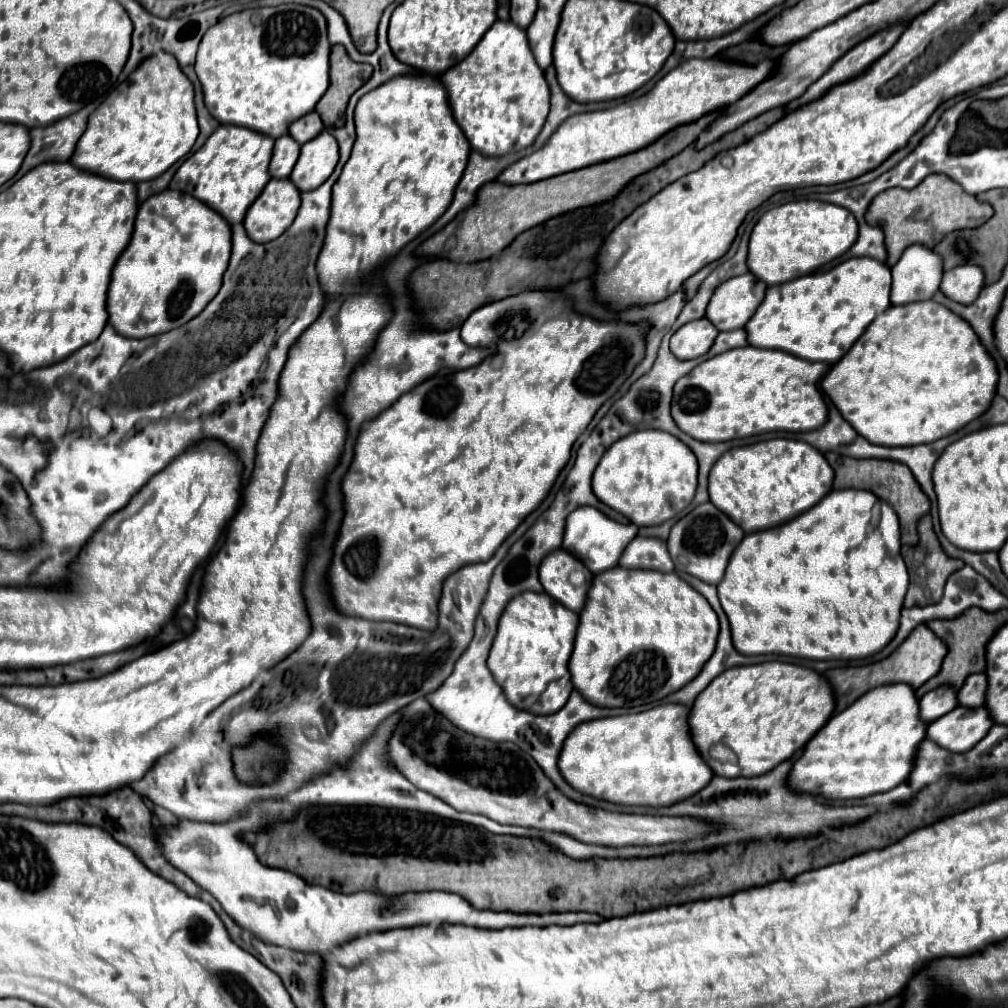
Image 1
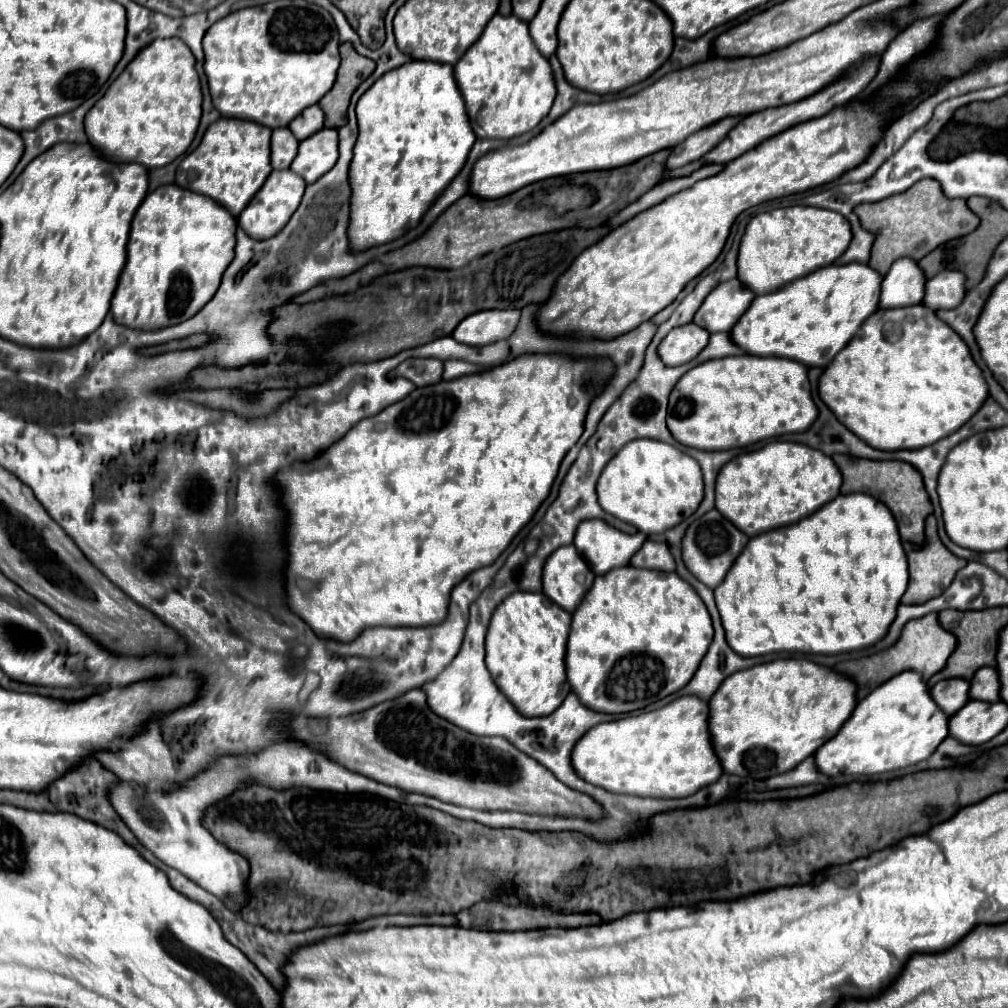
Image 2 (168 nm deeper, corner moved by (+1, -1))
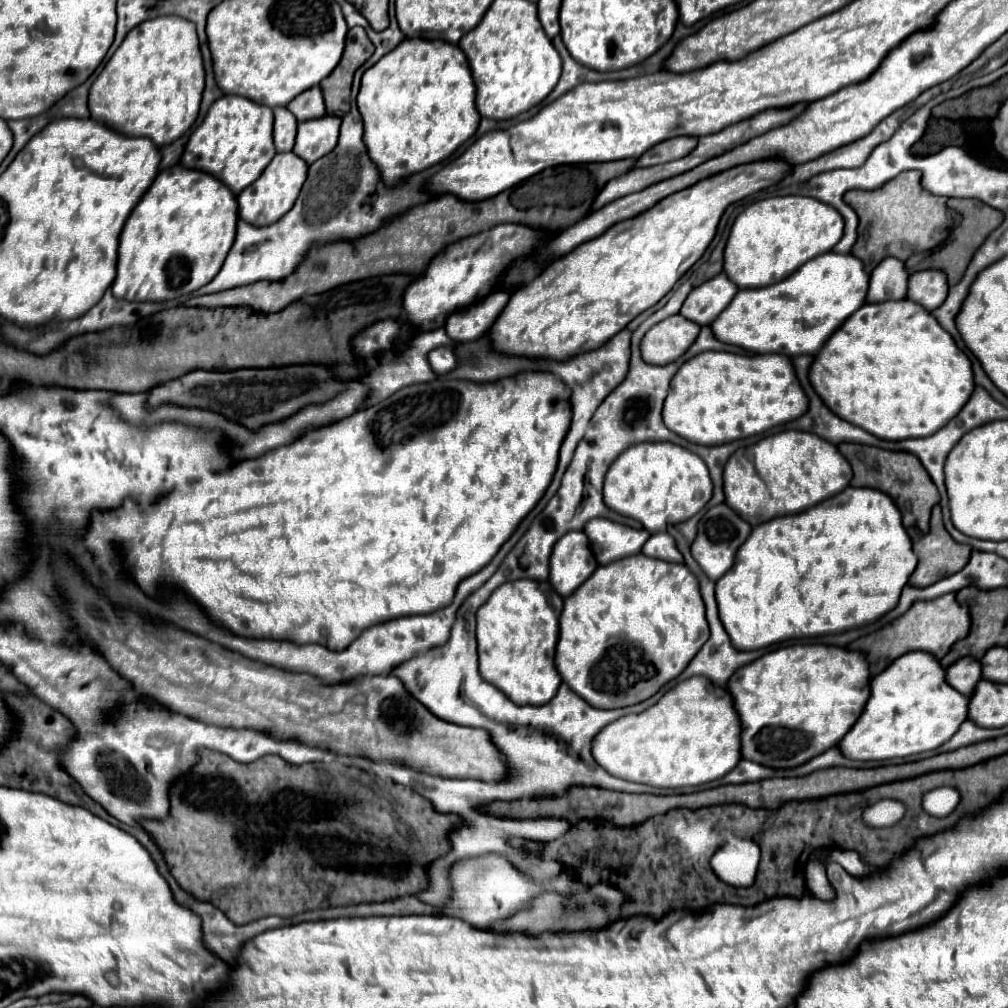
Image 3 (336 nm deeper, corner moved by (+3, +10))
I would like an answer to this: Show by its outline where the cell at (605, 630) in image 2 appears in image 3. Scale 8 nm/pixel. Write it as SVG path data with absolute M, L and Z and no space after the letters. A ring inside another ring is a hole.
M643 553L599 565L593 575L565 599L561 613L561 633L555 653L555 665L563 681L587 703L599 709L635 705L655 695L667 681L685 671L709 639L705 603L699 593L697 577L685 565L659 561Z

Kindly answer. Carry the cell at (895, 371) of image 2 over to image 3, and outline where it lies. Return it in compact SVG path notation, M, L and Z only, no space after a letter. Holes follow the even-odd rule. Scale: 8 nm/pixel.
M911 299L865 303L823 345L823 351L819 351L811 365L809 379L835 415L889 441L933 435L961 411L975 389L969 357L955 345L953 337L947 335L931 311Z

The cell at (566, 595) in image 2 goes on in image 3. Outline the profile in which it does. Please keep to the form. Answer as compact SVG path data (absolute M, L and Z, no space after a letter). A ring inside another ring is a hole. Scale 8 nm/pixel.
M569 531L553 547L549 559L549 583L565 599L595 569L597 563L591 555L587 535L583 535L583 531Z

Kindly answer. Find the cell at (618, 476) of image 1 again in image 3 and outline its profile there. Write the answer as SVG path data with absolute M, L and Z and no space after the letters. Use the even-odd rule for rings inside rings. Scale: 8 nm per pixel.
M645 441L645 443L635 443L631 447L627 447L611 463L611 467L605 475L605 483L603 483L605 505L625 517L637 519L639 523L643 523L643 527L649 533L665 531L669 525L681 523L681 521L689 519L691 515L695 515L711 499L711 491L713 491L713 483L709 479L709 471L707 471L707 465L703 463L703 459L669 441L655 441L655 443Z

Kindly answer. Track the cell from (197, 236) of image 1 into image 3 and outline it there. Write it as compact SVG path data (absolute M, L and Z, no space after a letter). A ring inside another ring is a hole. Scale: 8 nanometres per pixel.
M181 165L159 171L147 193L131 211L121 231L117 277L111 285L113 295L117 299L127 301L173 301L201 289L219 273L233 245L235 225L237 199L213 175L205 175L203 171L195 169L185 169Z

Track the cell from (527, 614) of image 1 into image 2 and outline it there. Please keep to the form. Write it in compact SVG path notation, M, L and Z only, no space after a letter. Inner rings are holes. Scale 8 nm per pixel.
M515 592L493 612L485 636L487 670L497 688L523 716L547 716L571 692L565 678L569 626L571 614L551 602L543 592Z

